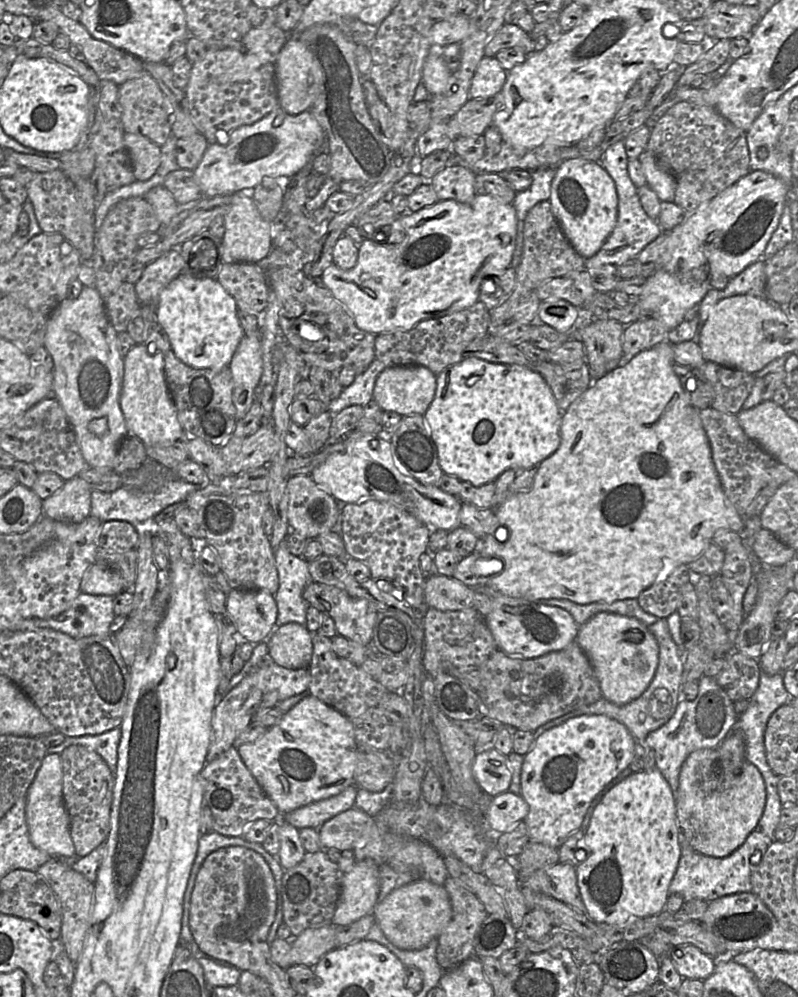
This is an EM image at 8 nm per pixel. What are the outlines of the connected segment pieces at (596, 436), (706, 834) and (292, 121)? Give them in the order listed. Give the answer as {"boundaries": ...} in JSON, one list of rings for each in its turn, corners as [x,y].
{"boundaries":[[[[667,340],[662,341],[657,345],[653,346],[652,348],[639,352],[628,363],[617,367],[601,379],[594,379],[591,386],[570,405],[566,413],[562,416],[560,448],[538,467],[537,475],[530,489],[510,497],[501,505],[495,507],[499,521],[509,531],[508,539],[506,540],[506,542],[500,543],[495,539],[494,536],[487,536],[485,538],[481,538],[480,540],[478,540],[473,553],[479,554],[482,558],[496,558],[502,561],[503,567],[501,571],[497,575],[492,577],[489,580],[489,582],[487,582],[487,585],[490,586],[497,593],[514,598],[523,598],[534,602],[542,599],[566,599],[580,605],[586,605],[595,602],[613,603],[619,600],[637,599],[638,596],[645,589],[668,577],[674,571],[675,568],[677,568],[680,565],[687,565],[688,563],[699,557],[705,550],[705,548],[710,543],[712,543],[713,536],[718,530],[726,529],[735,532],[739,532],[742,530],[742,528],[744,527],[743,519],[738,514],[731,502],[726,498],[717,471],[715,469],[711,456],[709,440],[707,438],[699,415],[700,409],[697,409],[692,405],[690,400],[690,394],[684,390],[680,378],[677,376],[673,369],[673,366],[675,364],[673,354],[674,345],[675,344],[672,344]]],[[[716,748],[696,750],[686,758],[679,774],[676,814],[679,830],[697,853],[725,858],[735,852],[758,825],[766,804],[766,788],[760,771],[746,761],[738,775],[722,784],[722,789],[703,791],[701,781],[713,772],[716,762]]],[[[276,107],[262,119],[230,132],[227,143],[212,143],[193,170],[203,197],[252,189],[265,178],[291,177],[321,151],[327,151],[323,128],[310,111],[290,115]]]]}

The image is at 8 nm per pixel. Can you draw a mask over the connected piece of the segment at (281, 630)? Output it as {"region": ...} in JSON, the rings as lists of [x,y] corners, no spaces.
{"region":[[[287,623],[275,628],[263,641],[267,641],[268,657],[288,669],[308,668],[313,655],[312,634],[305,626]]]}

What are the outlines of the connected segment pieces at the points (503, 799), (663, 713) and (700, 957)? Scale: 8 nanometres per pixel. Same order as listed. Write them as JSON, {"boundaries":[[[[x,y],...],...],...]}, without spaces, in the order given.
{"boundaries":[[[[507,791],[490,799],[486,823],[493,835],[499,835],[524,821],[528,813],[529,806],[521,794]]],[[[659,618],[656,623],[649,625],[648,629],[655,636],[659,646],[659,663],[653,680],[640,697],[625,705],[613,704],[602,697],[590,705],[569,712],[573,716],[569,717],[569,713],[567,713],[545,723],[534,732],[535,736],[537,737],[553,727],[583,714],[604,715],[620,722],[629,730],[636,741],[643,741],[649,733],[666,724],[674,715],[678,703],[682,700],[681,681],[684,670],[684,656],[688,650],[680,649],[673,641],[666,619]]],[[[680,945],[671,948],[669,958],[683,979],[706,980],[709,978],[720,959],[703,953],[693,945]]]]}

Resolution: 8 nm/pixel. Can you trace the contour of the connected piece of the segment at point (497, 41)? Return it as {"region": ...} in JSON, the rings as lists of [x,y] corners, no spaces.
{"region":[[[504,24],[490,39],[484,49],[484,56],[494,57],[504,49],[520,49],[525,55],[534,52],[535,41],[529,33],[515,24]]]}

